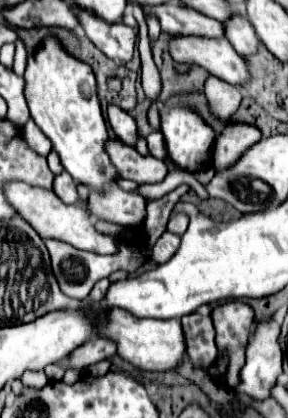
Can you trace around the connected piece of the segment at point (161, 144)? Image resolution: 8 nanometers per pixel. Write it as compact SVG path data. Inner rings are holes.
M160 131L151 133L147 138L146 142L151 155L158 159L164 159L167 155L164 137Z

